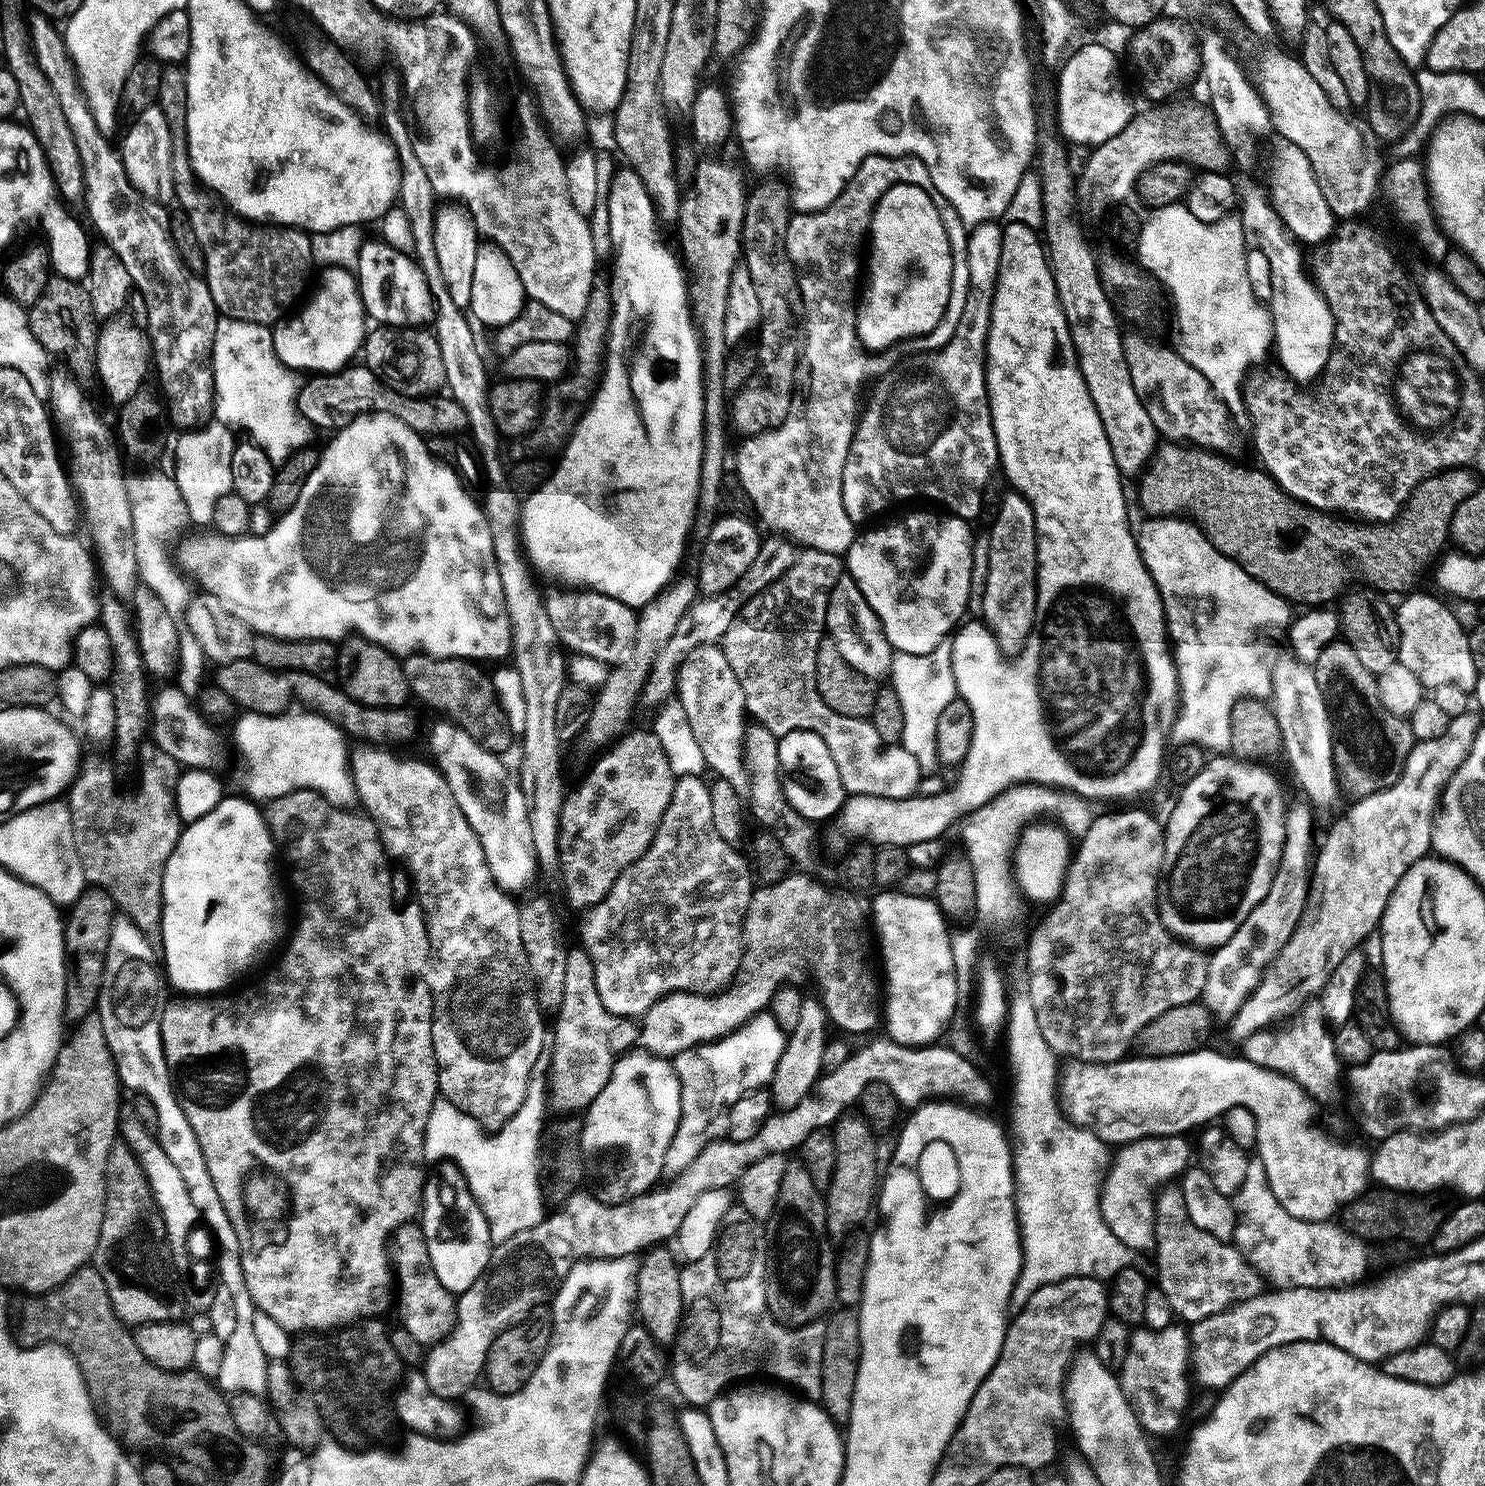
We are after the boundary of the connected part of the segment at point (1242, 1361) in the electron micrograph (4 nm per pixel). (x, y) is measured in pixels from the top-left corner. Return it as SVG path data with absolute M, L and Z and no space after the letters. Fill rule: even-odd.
M1277 1287L1195 1321L1190 1331L1190 1372L1195 1383L1197 1380L1208 1388L1223 1390L1262 1354L1279 1344L1296 1340L1335 1341L1336 1332L1328 1327L1332 1324L1332 1308L1340 1304L1336 1296L1339 1295L1331 1288ZM1324 1328L1328 1329L1324 1332Z

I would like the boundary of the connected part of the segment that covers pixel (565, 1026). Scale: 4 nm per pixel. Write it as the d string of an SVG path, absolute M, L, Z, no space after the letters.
M583 947L569 951L566 982L560 1009L555 1015L556 1037L550 1040L550 1071L546 1076L546 1096L556 1114L580 1114L602 1094L616 1061L637 1043L638 1024L602 1006L598 998L592 960Z

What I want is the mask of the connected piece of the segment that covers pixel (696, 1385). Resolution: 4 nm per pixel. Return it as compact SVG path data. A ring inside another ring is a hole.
M738 1202L726 1210L723 1223L706 1254L694 1261L695 1267L700 1268L696 1272L700 1285L696 1293L693 1296L691 1293L686 1300L682 1327L674 1345L676 1353L670 1356L670 1380L672 1376L681 1398L688 1406L711 1404L713 1398L735 1385L732 1383L736 1376L769 1376L772 1380L789 1384L784 1385L789 1389L797 1388L792 1390L801 1397L812 1402L819 1401L822 1394L822 1346L826 1323L817 1322L793 1329L779 1324L768 1309L768 1238L765 1225L754 1220Z

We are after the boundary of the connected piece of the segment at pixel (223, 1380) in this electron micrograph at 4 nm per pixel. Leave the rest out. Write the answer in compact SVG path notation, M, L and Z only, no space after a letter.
M219 1236L214 1241L215 1247L220 1248L220 1264L218 1263L219 1283L230 1286L237 1302L237 1325L234 1334L224 1341L224 1368L220 1371L218 1384L225 1393L245 1392L255 1396L264 1396L268 1390L267 1374L269 1360L262 1354L254 1334L254 1314L256 1307L252 1305L250 1290L246 1290L246 1278L240 1261L238 1236Z

